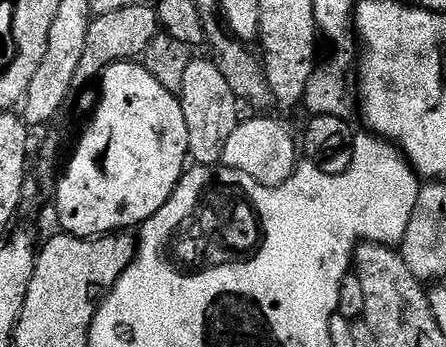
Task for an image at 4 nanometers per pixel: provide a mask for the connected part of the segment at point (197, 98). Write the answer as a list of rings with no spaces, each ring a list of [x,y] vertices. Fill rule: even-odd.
[[[197,57],[186,68],[178,94],[182,116],[186,116],[189,159],[197,166],[217,165],[224,157],[226,140],[230,140],[230,132],[234,132],[238,121],[238,99],[230,92],[230,84],[226,84],[222,72],[218,72],[211,60]]]

